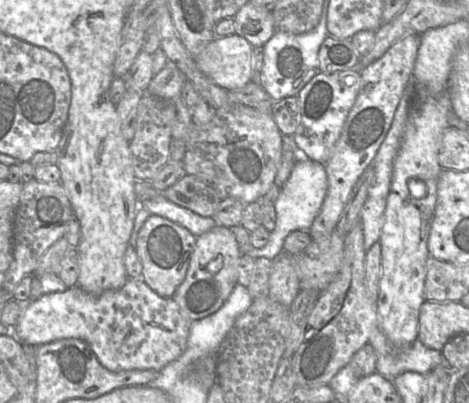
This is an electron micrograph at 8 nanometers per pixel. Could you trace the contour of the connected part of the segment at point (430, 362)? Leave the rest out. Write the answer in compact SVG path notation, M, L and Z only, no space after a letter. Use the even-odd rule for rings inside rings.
M379 327L374 328L368 343L373 346L377 355L375 372L390 380L406 371L427 375L438 365L445 363L441 351L425 346L419 339L407 347L393 345Z

